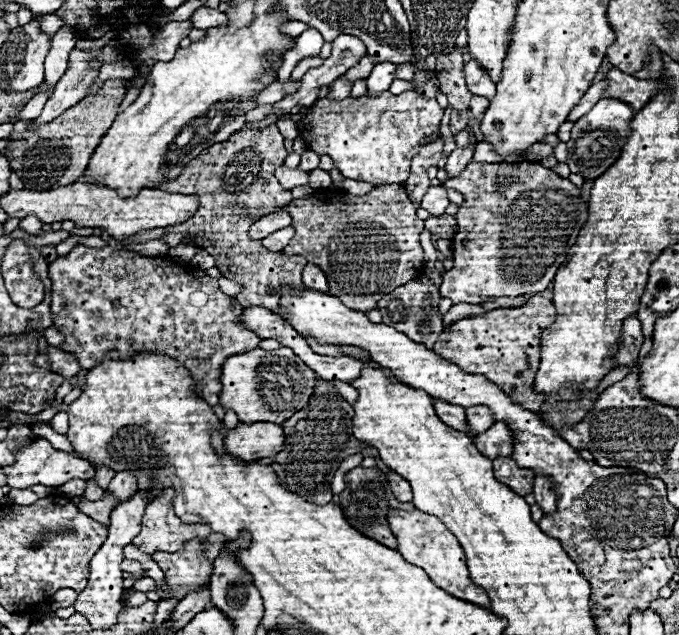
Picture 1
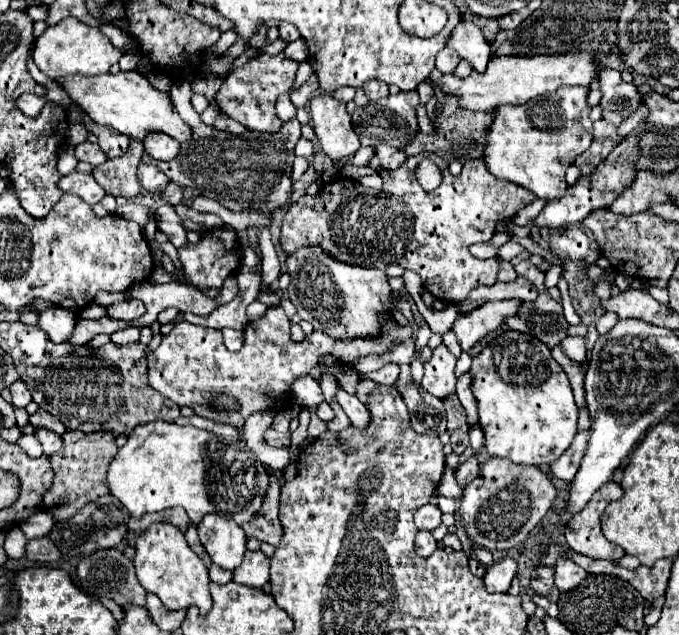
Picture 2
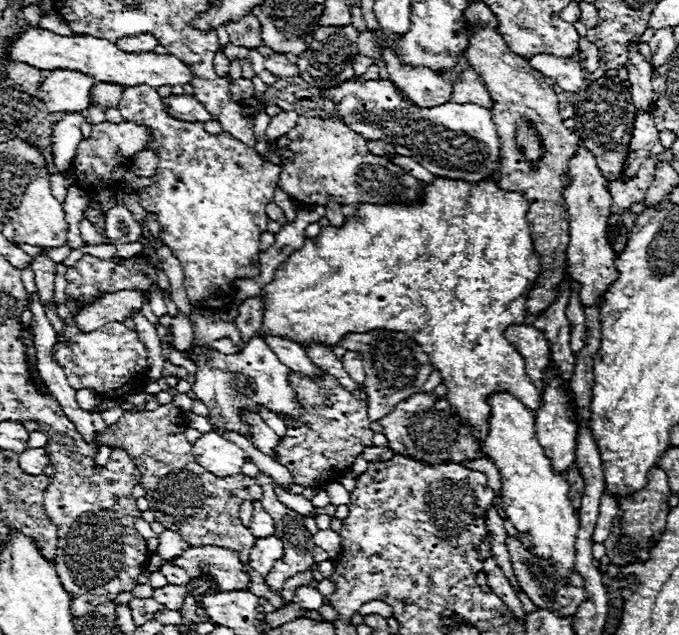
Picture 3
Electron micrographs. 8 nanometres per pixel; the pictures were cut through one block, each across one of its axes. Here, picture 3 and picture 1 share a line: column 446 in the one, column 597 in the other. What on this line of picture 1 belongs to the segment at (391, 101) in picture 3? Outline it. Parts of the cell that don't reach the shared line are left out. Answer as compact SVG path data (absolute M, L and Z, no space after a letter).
M600 100L594 104L594 108L582 116L578 122L574 122L568 146L568 160L572 174L580 174L584 180L596 180L602 176L620 156L622 146L626 144L628 136L628 122L634 116L634 110L620 100Z

